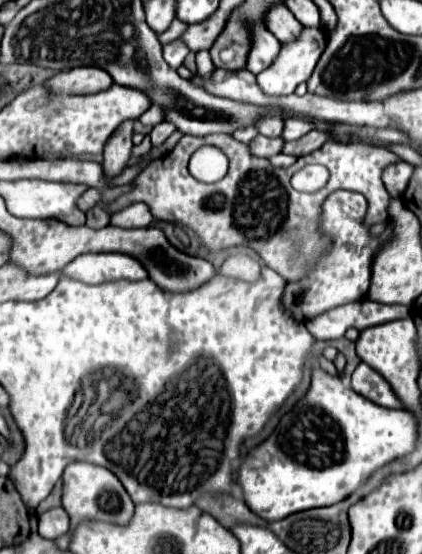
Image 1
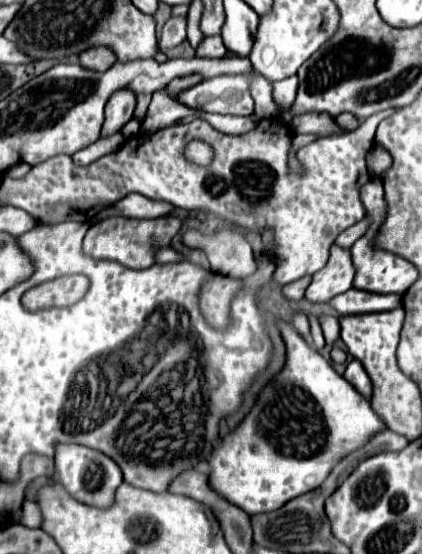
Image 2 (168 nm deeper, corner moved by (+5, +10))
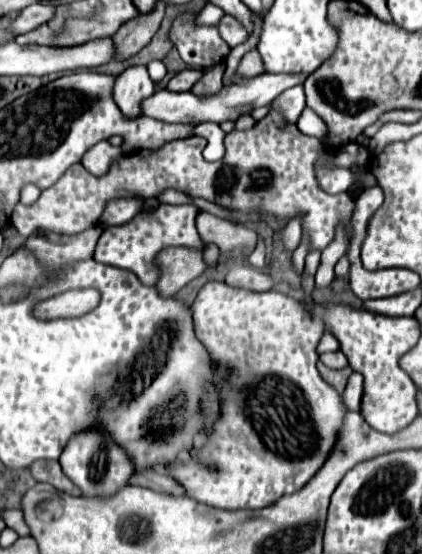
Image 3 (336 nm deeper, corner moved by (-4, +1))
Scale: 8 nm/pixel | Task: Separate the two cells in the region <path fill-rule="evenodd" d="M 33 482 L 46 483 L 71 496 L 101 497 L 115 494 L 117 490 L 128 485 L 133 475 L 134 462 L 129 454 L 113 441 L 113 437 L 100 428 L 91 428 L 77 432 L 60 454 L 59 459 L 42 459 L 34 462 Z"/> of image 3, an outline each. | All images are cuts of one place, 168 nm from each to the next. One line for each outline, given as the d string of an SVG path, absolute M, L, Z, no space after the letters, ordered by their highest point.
M94 427L73 434L58 461L63 473L79 487L82 495L86 497L115 494L124 485L128 485L128 480L135 471L134 462L129 454L126 454L126 451L113 441L110 434Z
M42 459L34 462L33 468L33 482L46 483L71 496L79 497L82 495L79 487L68 476L63 473L58 459Z

